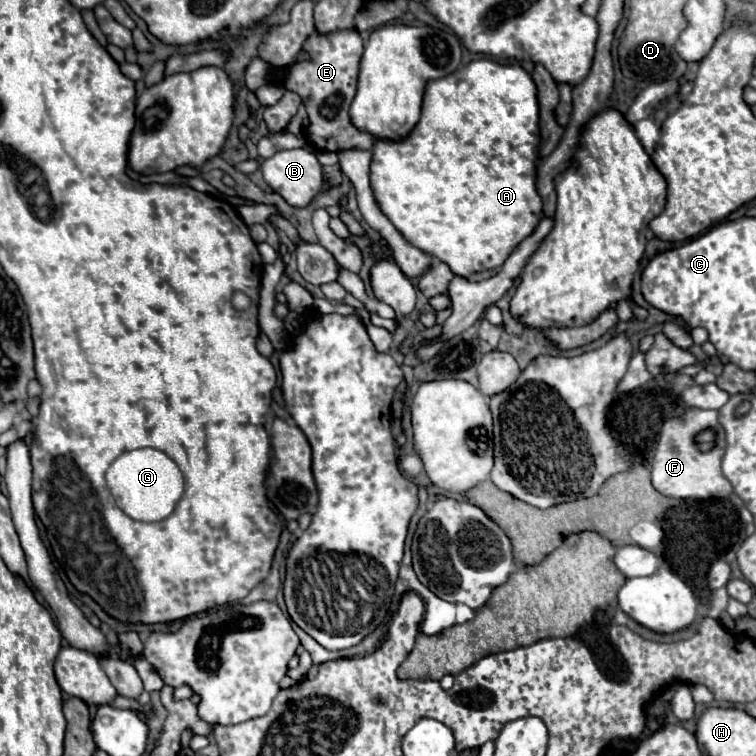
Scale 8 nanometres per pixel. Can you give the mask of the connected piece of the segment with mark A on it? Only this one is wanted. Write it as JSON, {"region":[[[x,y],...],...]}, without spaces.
{"region":[[[477,59],[469,65],[457,69],[455,73],[427,81],[425,97],[423,97],[423,111],[421,119],[413,127],[413,131],[405,139],[377,139],[373,143],[373,159],[369,165],[369,181],[373,189],[373,199],[377,207],[387,215],[387,219],[395,225],[395,229],[405,237],[407,243],[413,247],[437,257],[439,261],[447,263],[455,275],[469,277],[477,271],[487,271],[501,267],[505,259],[515,251],[515,247],[533,233],[537,223],[541,221],[541,197],[535,191],[535,165],[537,165],[537,147],[539,147],[539,107],[537,107],[537,87],[529,73],[521,65],[501,65],[489,59]]]}

